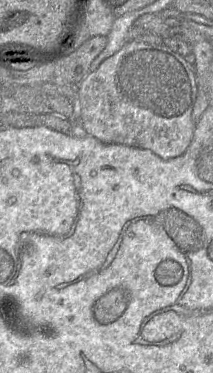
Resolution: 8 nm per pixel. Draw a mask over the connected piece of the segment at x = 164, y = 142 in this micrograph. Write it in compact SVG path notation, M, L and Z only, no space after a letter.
M128 41L98 69L90 72L79 84L77 113L86 135L105 144L121 144L151 151L163 160L170 160L185 153L195 129L192 111L197 98L195 66L164 43L147 44Z

